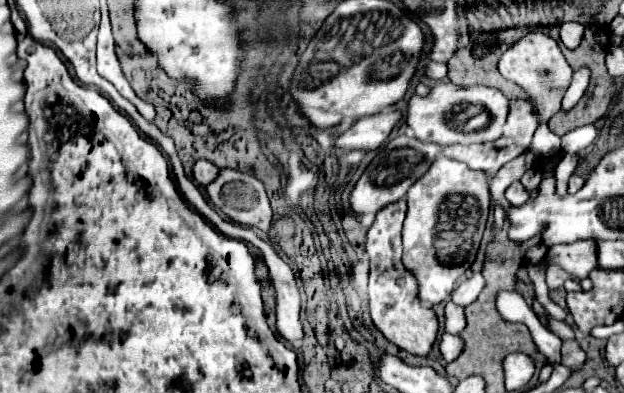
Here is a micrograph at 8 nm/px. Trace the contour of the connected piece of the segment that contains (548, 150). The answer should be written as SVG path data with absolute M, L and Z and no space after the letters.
M541 124L533 136L531 148L541 152L543 156L553 156L561 152L561 138L549 130L547 124Z

